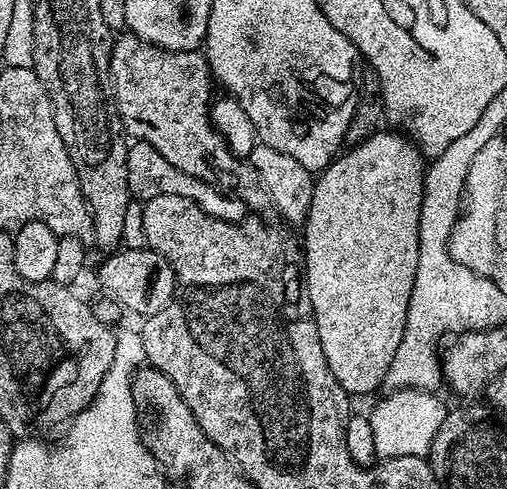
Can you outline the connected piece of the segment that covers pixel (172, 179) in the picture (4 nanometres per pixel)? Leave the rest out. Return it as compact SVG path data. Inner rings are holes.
M143 140L131 143L126 150L126 169L128 170L128 186L131 197L145 202L156 198L160 194L176 194L176 198L188 198L204 210L212 218L220 218L224 222L238 224L246 219L248 209L243 200L234 195L233 192L226 192L214 184L204 182L192 174L184 174L184 170L176 170L160 150L156 150L148 142ZM139 196L139 197L138 197Z

